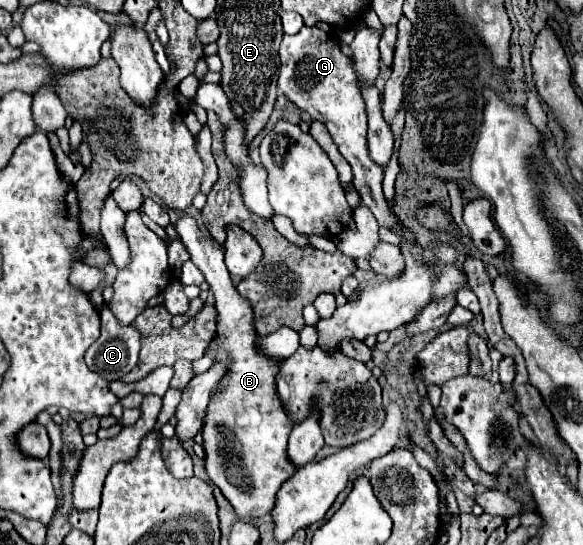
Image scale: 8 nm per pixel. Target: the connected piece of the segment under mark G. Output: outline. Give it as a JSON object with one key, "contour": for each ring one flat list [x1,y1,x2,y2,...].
{"contour":[[304,26,298,34,284,34,280,42,280,76,278,88,294,102,300,110,306,110,312,118,322,122,332,134,340,154,348,160,354,174,354,188,362,202,374,212,380,226,394,226,392,210,382,194,382,168,368,158,366,150,366,112,360,92,356,90,356,74,350,58,342,54,336,38,320,28]]}

